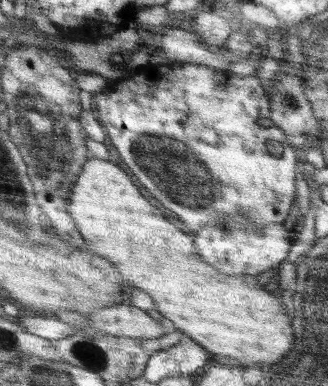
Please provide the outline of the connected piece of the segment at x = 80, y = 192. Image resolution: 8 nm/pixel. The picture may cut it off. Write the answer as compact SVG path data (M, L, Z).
M88 158L83 163L81 174L76 176L76 183L72 186L68 199L68 213L74 217L76 229L84 237L88 249L112 261L124 283L128 281L132 287L148 293L156 305L155 310L170 320L179 332L198 342L211 357L234 357L245 368L258 363L272 365L292 349L294 335L290 317L282 311L282 303L276 301L268 291L248 285L240 277L220 275L216 269L200 261L194 253L196 249L192 237L176 229L166 217L162 219L162 213L142 197L138 187L132 183L132 178L114 162Z

